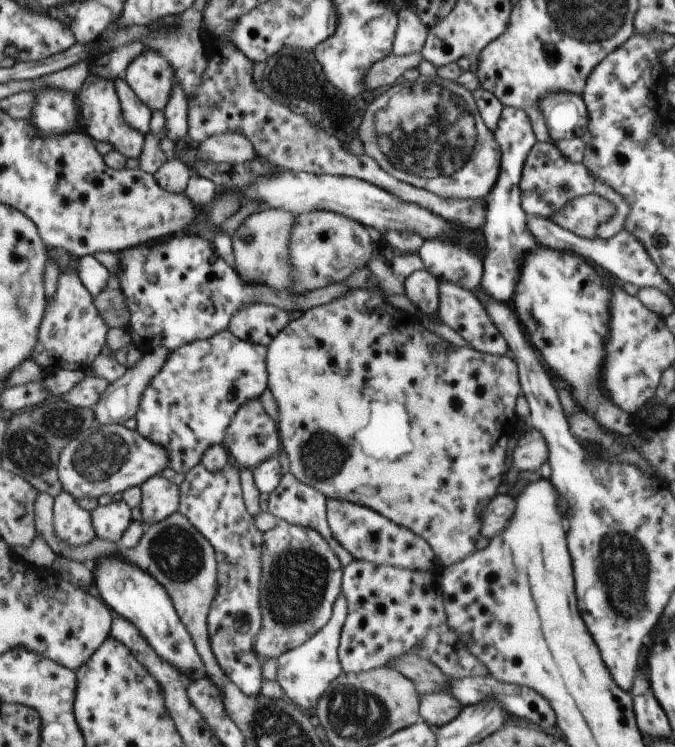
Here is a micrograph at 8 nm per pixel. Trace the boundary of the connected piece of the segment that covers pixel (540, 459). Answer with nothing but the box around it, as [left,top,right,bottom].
[512,428,551,472]

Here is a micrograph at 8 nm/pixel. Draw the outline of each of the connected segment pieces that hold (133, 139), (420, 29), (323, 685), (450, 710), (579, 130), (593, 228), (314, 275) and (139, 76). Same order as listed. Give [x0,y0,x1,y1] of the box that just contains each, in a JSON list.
[[79,74,148,159],[396,5,427,56],[276,595,350,712],[420,692,463,728],[540,92,588,143],[549,195,614,240],[288,210,372,292],[124,50,178,113]]

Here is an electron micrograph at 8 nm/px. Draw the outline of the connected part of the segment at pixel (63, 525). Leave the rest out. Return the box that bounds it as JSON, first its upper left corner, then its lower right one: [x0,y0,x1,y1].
[56,490,98,546]

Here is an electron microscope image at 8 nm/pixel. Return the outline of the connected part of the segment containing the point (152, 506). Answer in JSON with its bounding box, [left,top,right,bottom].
[141,475,181,526]

